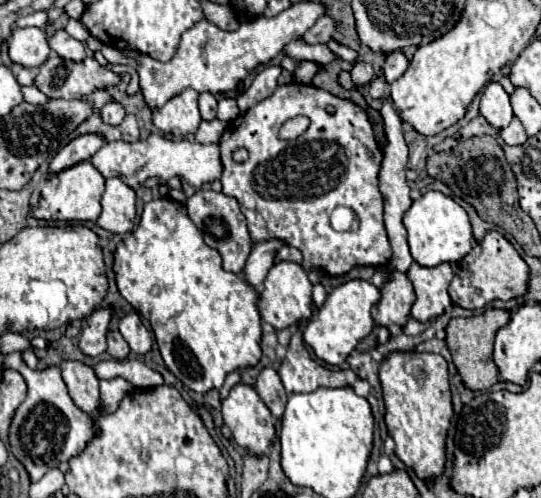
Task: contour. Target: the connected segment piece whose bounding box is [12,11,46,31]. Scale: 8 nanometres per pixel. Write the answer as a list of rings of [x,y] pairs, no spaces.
[[[36,11],[36,13],[32,13],[32,15],[26,15],[26,17],[20,17],[16,23],[14,23],[14,27],[12,27],[12,31],[14,29],[18,29],[18,27],[46,27],[46,13],[44,11]]]

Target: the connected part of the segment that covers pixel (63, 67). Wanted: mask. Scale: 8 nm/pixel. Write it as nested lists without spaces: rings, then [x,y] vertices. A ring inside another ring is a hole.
[[[50,55],[50,59],[40,67],[36,77],[36,87],[46,97],[60,99],[80,99],[90,95],[96,89],[108,89],[122,81],[120,73],[96,63],[94,57],[86,57],[80,63],[66,61],[58,55]]]

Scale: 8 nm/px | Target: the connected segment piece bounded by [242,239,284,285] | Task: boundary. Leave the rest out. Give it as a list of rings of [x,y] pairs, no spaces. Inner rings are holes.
[[[264,241],[264,243],[256,243],[252,247],[252,253],[244,265],[244,279],[250,283],[250,285],[260,285],[264,281],[264,277],[268,275],[268,269],[272,267],[272,261],[274,261],[274,253],[282,247],[284,243],[282,241]]]

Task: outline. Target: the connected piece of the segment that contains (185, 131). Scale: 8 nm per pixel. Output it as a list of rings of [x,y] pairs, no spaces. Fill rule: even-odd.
[[[184,89],[180,95],[172,97],[162,109],[152,113],[154,125],[172,137],[194,135],[202,117],[198,111],[198,91]]]

